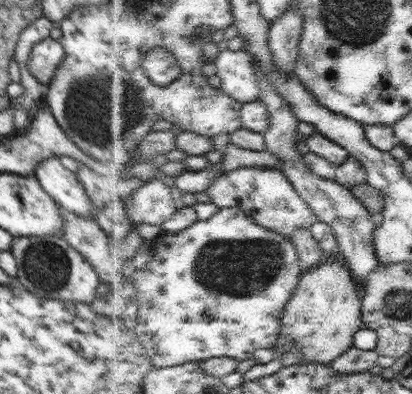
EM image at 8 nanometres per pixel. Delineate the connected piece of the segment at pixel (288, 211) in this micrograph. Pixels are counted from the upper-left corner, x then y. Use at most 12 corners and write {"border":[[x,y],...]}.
{"border":[[278,166],[226,172],[204,193],[292,239],[314,208]]}

